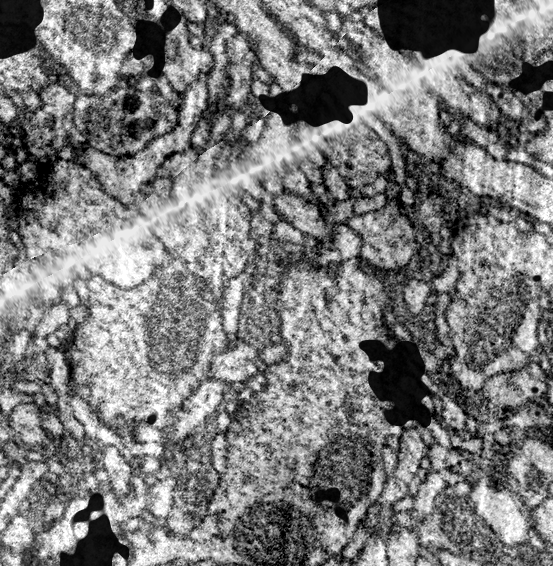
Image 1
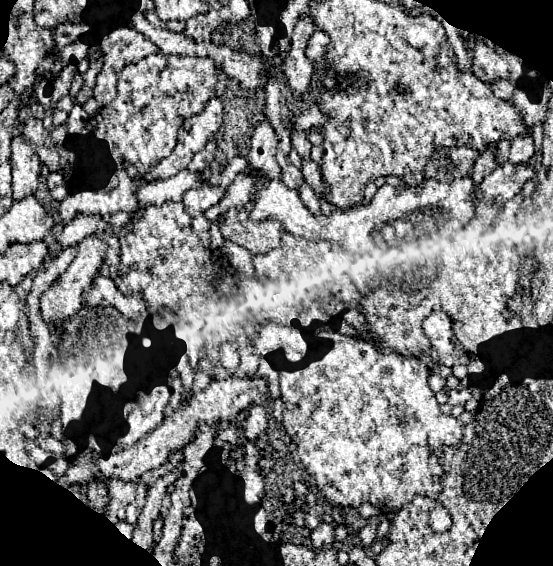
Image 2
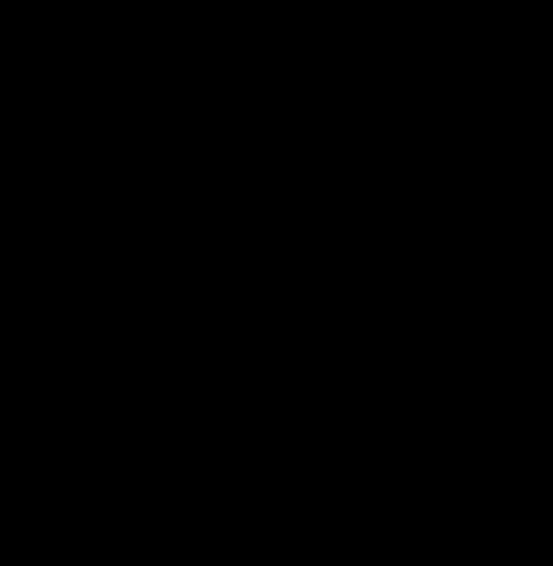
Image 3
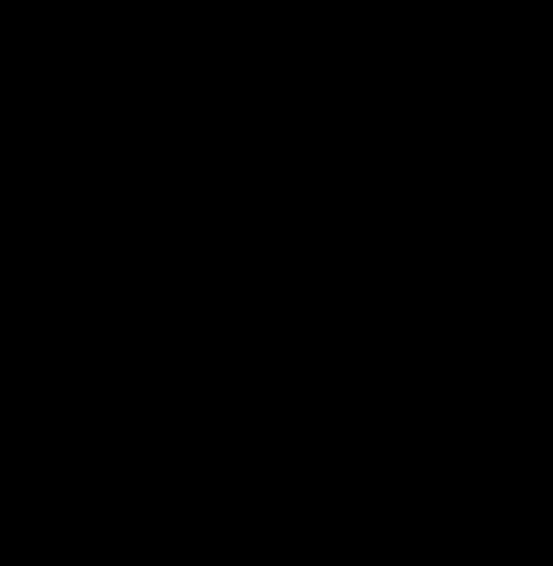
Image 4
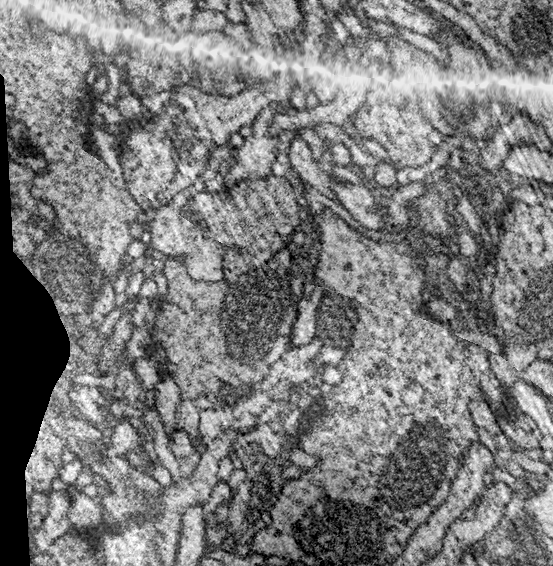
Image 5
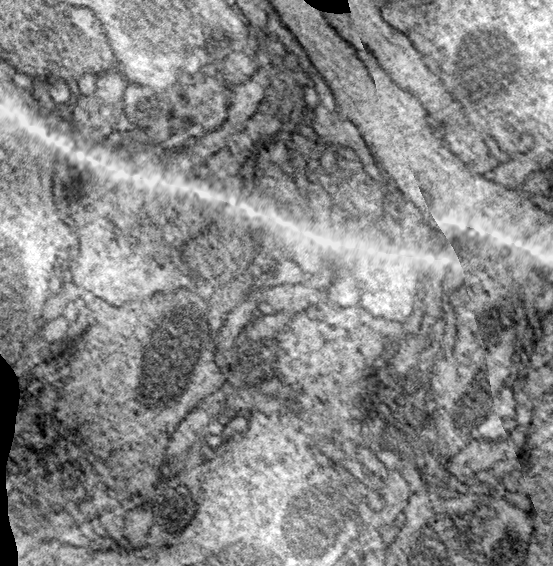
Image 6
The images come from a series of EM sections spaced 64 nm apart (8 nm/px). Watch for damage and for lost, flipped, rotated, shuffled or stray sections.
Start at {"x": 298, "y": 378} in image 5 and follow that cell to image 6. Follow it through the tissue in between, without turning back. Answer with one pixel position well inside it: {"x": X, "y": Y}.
{"x": 247, "y": 399}

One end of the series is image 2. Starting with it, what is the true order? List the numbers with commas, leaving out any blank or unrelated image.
2, 6, 1, 5

